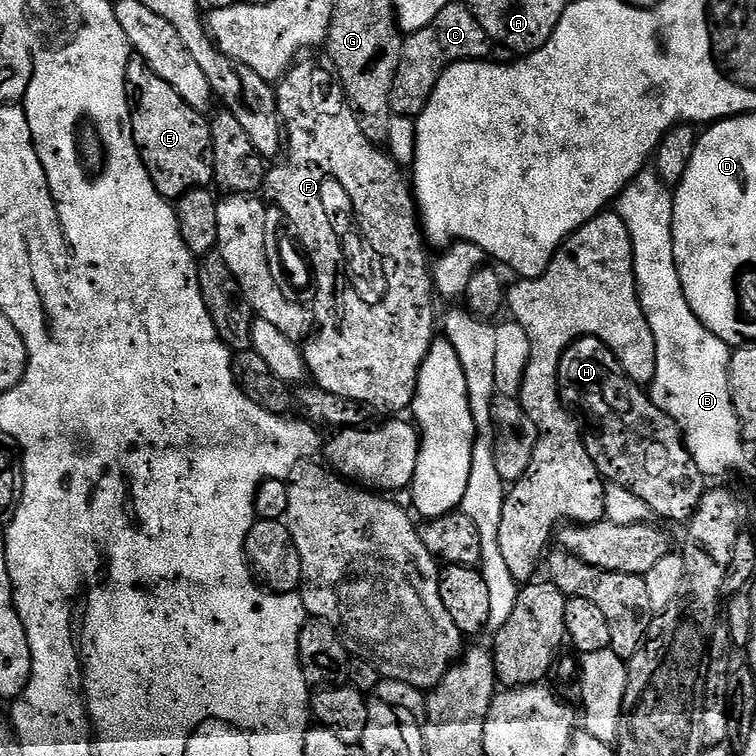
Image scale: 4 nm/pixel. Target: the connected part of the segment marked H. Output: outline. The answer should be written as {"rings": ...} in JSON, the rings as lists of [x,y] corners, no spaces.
{"rings":[[[579,336],[560,355],[558,399],[569,413],[576,412],[577,421],[584,420],[582,428],[587,436],[588,453],[607,483],[622,486],[630,490],[630,494],[642,498],[642,502],[646,502],[657,517],[681,522],[691,520],[704,497],[706,477],[700,473],[694,458],[688,453],[680,427],[652,401],[651,395],[641,385],[629,380],[615,354],[605,348],[597,336]]]}

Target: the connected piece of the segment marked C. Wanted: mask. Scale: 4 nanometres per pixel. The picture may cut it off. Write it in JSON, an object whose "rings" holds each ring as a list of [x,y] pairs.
{"rings":[[[450,2],[430,26],[422,26],[422,30],[409,32],[404,36],[404,49],[398,62],[398,70],[394,74],[394,86],[390,90],[390,106],[398,116],[420,115],[426,106],[430,94],[436,85],[436,79],[460,60],[488,60],[493,41],[478,26],[478,18],[468,9],[467,3]]]}

